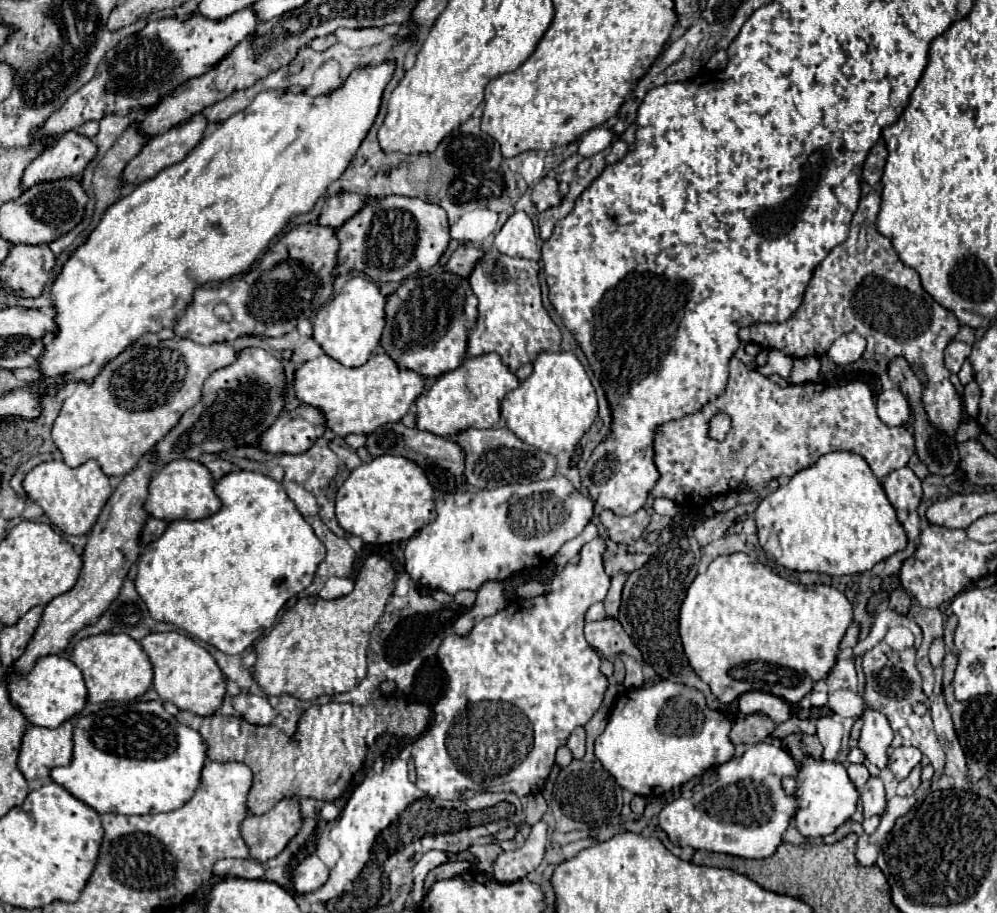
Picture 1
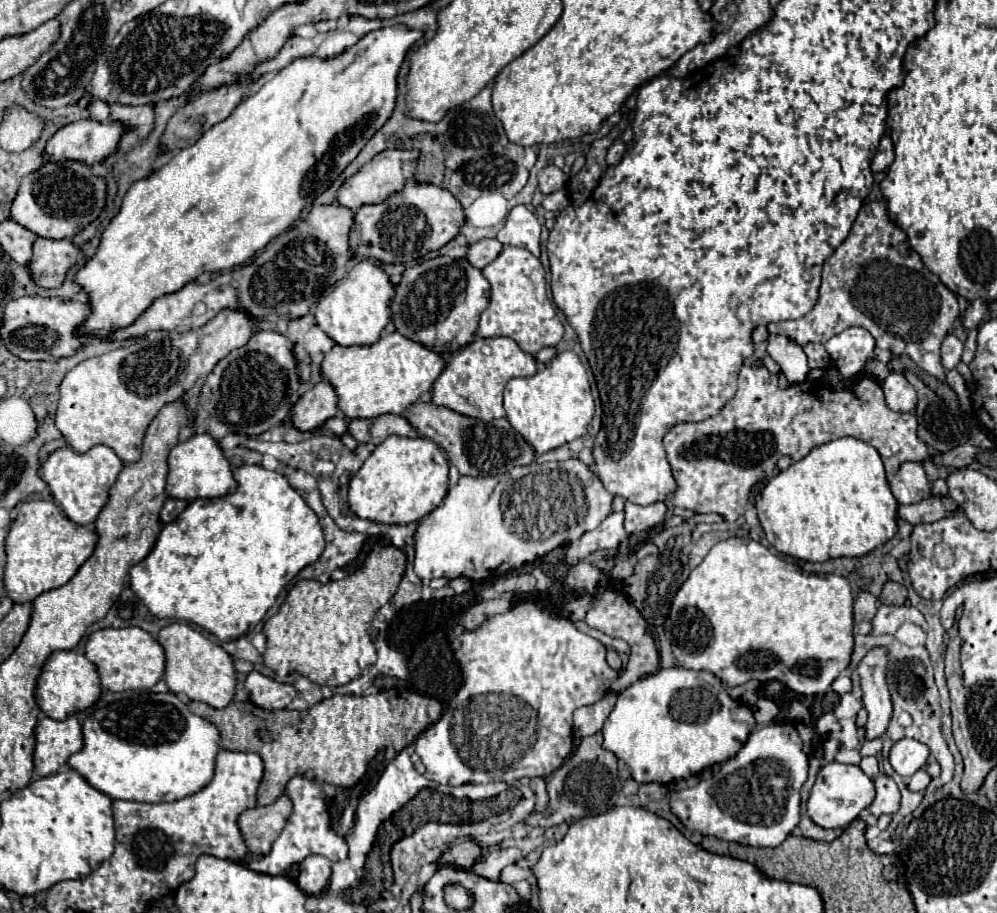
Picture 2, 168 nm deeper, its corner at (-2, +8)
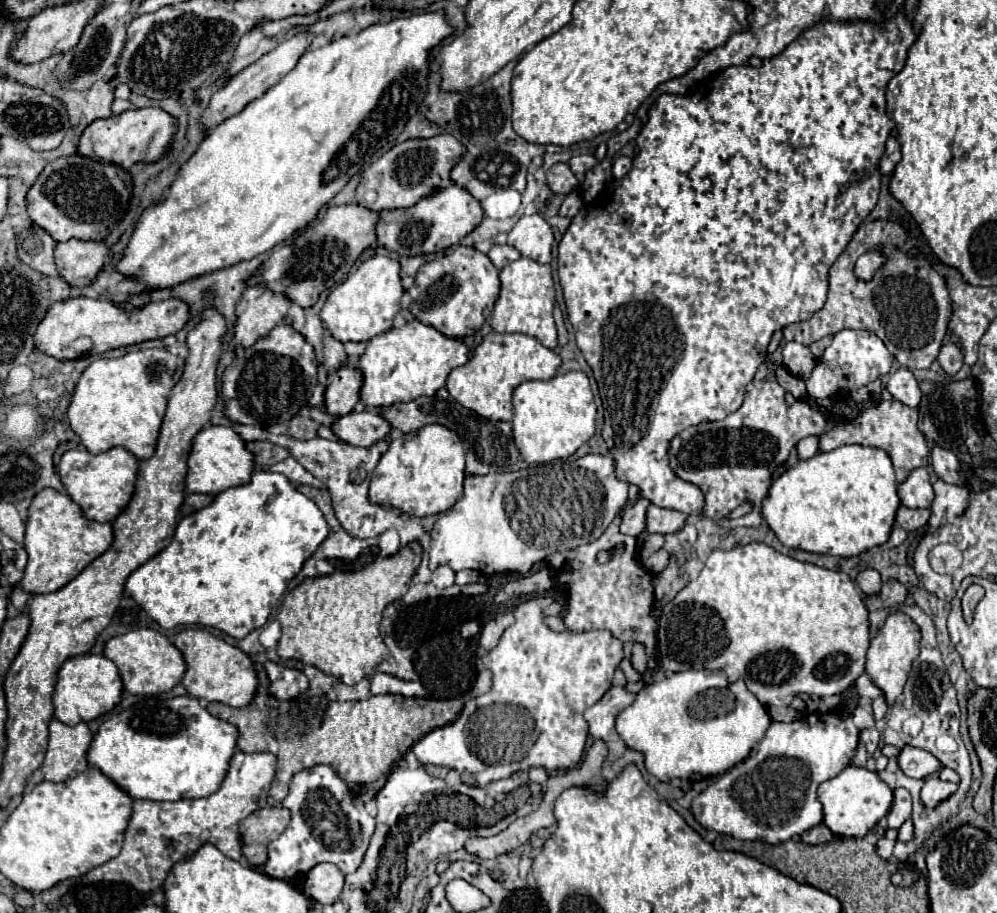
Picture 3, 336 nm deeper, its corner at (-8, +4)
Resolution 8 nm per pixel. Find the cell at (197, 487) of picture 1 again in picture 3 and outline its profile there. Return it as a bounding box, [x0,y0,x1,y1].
[187,426,253,494]

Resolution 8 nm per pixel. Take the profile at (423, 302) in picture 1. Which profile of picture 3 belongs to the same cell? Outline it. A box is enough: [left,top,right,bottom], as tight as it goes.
[407,246,499,338]

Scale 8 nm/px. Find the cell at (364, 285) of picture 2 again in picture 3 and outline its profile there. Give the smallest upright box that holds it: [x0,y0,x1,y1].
[321,256,403,342]

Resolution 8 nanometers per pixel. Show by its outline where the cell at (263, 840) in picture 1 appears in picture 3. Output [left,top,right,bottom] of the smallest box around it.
[239,806,291,868]

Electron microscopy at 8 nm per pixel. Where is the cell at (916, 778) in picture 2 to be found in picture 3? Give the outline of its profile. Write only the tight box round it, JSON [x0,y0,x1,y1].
[921,774,957,808]

